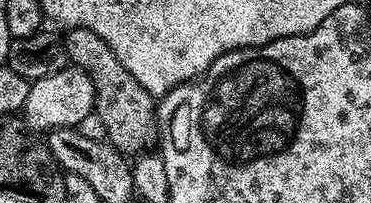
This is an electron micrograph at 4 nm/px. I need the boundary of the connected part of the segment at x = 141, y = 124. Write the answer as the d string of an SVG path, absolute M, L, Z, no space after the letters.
M79 26L67 29L64 34L64 45L67 59L79 70L84 71L92 80L94 85L94 113L98 114L100 121L104 123L106 141L127 156L137 156L149 151L153 147L150 145L153 142L155 145L160 138L155 95L147 92L144 84L140 84L140 80L136 80L136 76L132 76L132 72L128 72L128 68L124 68L124 64L120 64L120 60L116 60L116 52L112 52L112 48L108 48L108 43L100 36L96 36L96 32Z

